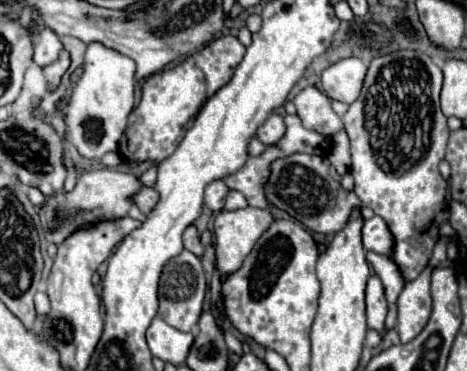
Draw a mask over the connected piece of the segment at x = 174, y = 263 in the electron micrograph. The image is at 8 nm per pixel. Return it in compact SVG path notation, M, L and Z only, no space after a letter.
M184 249L180 255L170 259L162 271L160 289L158 289L158 297L160 297L158 315L168 325L172 325L180 331L190 331L202 315L204 295L206 295L206 279L204 279L204 271L202 271L202 261L192 251Z

